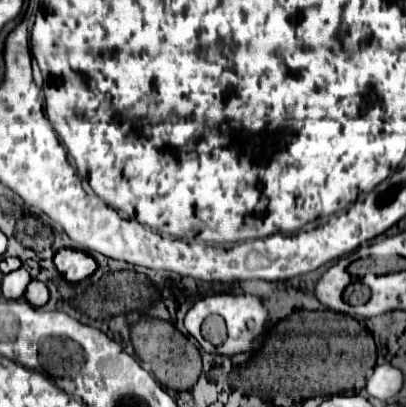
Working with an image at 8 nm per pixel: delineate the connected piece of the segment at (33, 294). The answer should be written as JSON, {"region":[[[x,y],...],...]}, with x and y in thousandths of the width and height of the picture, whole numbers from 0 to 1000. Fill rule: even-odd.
{"region":[[[76,688],[67,713],[62,713],[62,732],[81,747],[81,752],[111,752],[121,737],[121,713],[106,693],[96,688]]]}

